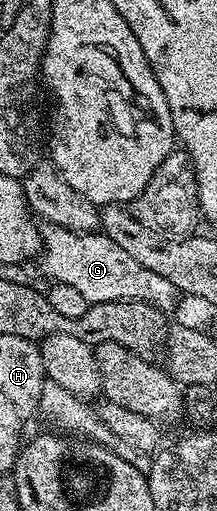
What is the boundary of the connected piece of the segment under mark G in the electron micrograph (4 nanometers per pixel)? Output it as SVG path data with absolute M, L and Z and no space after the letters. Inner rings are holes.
M51 225L42 234L40 273L51 282L66 283L84 295L89 304L109 301L143 301L163 311L178 305L178 288L150 268L136 263L117 243L101 231L73 233L59 225Z

